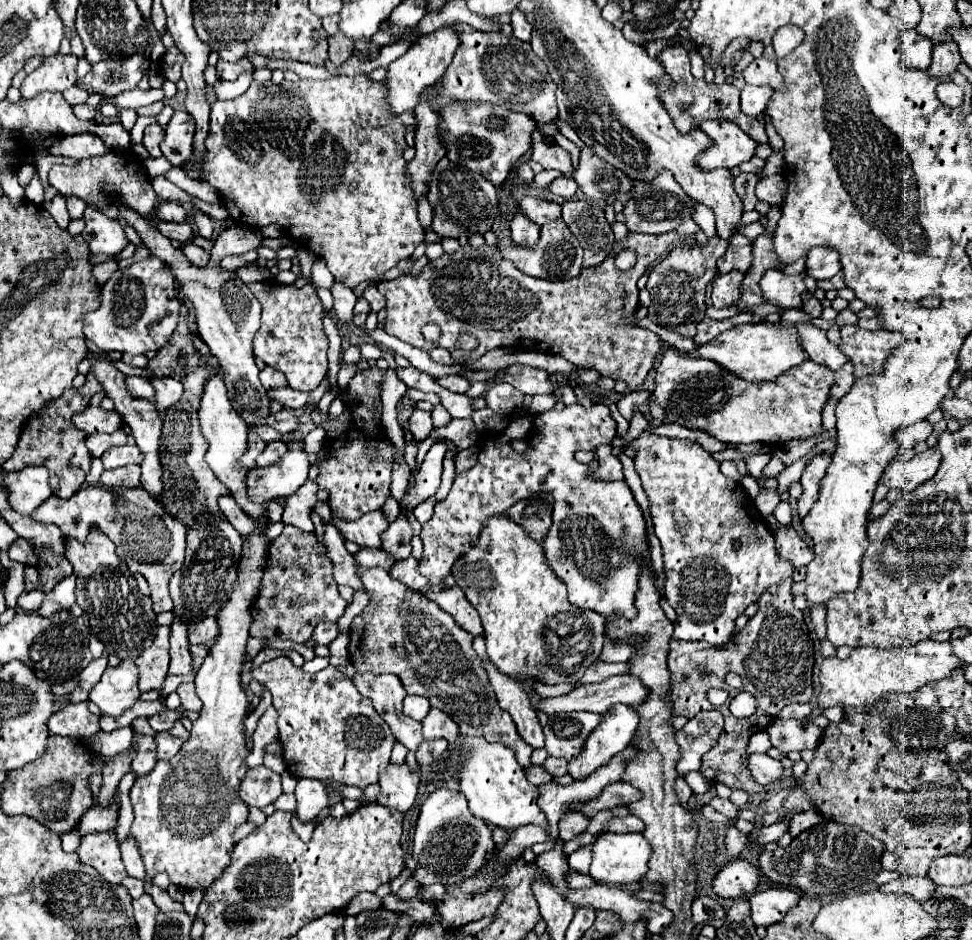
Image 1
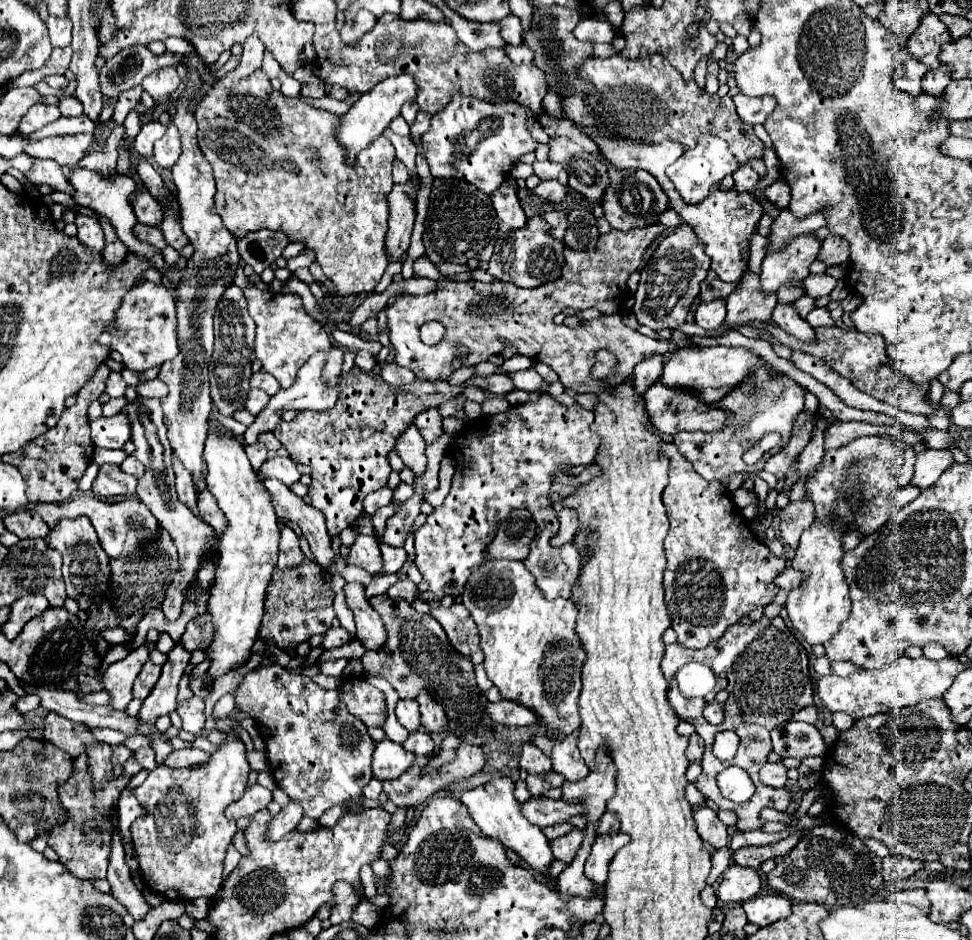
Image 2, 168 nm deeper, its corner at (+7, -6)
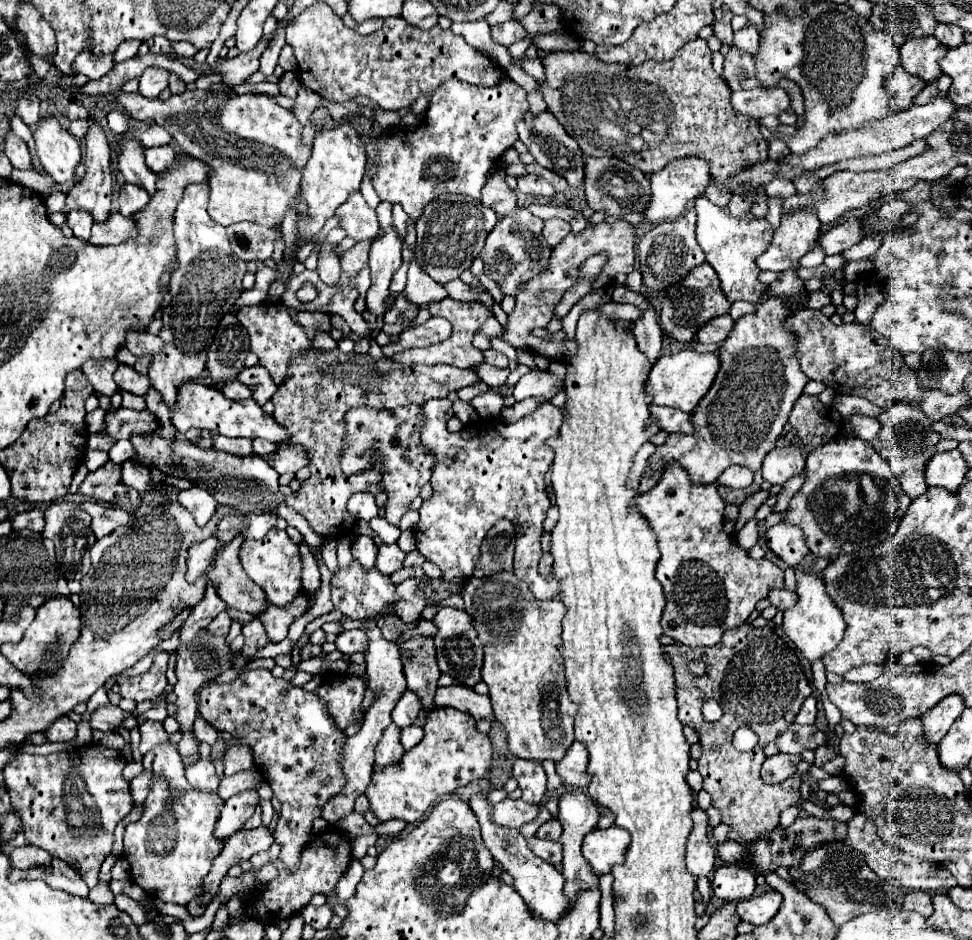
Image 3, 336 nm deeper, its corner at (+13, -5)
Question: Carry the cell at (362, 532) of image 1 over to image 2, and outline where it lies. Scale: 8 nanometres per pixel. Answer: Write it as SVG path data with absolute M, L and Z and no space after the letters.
M358 535L350 555L348 555L348 565L356 565L366 569L372 577L382 575L384 567L382 567L382 557L380 557L380 549L378 549L378 539L372 535Z

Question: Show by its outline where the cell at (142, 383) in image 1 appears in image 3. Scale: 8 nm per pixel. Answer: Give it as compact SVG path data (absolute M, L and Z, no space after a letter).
M102 360L102 362L86 362L84 364L84 374L88 382L94 386L98 394L112 396L118 392L116 382L114 382L114 372L118 368L116 360Z

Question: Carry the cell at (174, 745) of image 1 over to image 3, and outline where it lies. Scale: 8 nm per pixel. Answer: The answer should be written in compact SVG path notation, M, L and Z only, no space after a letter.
M196 758L192 764L184 764L186 778L196 790L216 790L220 778L208 758Z

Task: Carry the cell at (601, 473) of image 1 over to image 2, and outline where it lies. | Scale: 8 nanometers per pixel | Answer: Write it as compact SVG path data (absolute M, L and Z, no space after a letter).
M564 507L564 509L560 511L558 521L560 521L560 531L558 531L556 537L552 537L552 545L554 545L554 547L566 545L566 543L574 537L574 533L576 533L576 529L578 529L576 511L572 511L572 509L566 509L566 507Z

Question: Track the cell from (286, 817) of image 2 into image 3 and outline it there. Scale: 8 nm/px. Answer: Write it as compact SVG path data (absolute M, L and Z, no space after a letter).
M260 826L254 830L240 830L234 836L230 836L220 856L214 858L212 870L204 880L204 894L188 902L186 906L188 912L192 916L200 916L204 912L204 906L208 906L208 902L218 894L218 886L226 876L230 864L236 864L240 858L252 858L254 854L268 850L272 844L274 844L274 836L268 826Z

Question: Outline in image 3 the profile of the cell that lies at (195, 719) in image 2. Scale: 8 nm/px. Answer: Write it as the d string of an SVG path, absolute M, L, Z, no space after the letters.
M196 716L194 726L192 726L192 734L196 736L196 740L208 742L210 746L214 746L214 742L218 740L220 732L216 728L212 728L212 724L208 724L206 720L202 720L202 716Z

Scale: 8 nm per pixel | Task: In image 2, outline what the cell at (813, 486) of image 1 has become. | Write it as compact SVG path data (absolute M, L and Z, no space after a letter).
M802 499L798 503L790 503L780 511L780 537L792 549L798 547L800 535L814 523L814 505Z

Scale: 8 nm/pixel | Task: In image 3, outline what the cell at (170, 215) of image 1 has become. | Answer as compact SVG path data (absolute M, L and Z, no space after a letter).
M124 184L118 198L118 212L128 218L134 218L134 214L140 212L148 202L150 202L150 196L144 188L134 184Z

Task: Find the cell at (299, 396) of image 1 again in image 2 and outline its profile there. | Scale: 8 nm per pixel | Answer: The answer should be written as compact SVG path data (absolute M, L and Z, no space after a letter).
M250 389L248 397L246 397L244 409L246 409L248 413L252 413L252 415L258 415L258 413L264 409L266 403L268 403L268 395L266 395L262 389Z

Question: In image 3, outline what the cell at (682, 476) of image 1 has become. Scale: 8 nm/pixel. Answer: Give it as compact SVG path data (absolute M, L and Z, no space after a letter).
M672 464L668 472L664 472L664 480L656 484L652 490L640 494L634 500L646 516L646 520L652 524L656 536L658 536L658 548L660 548L660 560L656 568L656 578L664 588L666 598L666 610L662 616L662 628L664 634L670 636L674 642L686 644L686 646L716 646L722 638L722 634L730 628L742 626L746 618L752 614L758 600L768 596L770 588L784 588L782 568L778 568L772 560L762 558L754 560L748 556L748 550L744 550L732 534L724 532L724 502L720 500L720 494L716 492L716 484L688 484L688 472L680 468L680 464Z

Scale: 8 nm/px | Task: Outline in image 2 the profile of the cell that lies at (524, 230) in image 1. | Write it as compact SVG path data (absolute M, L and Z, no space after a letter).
M504 181L500 185L500 189L490 195L490 199L492 199L492 205L496 209L498 219L508 229L520 229L522 225L526 225L526 215L524 215L522 207L520 207L516 187L510 181Z

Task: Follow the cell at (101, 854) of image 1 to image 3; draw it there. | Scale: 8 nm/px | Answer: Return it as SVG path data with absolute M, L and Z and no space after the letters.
M100 744L70 754L18 754L4 768L4 782L30 844L72 864L88 888L98 884L98 872L114 844L116 824L132 810L130 786L122 778L124 758Z

